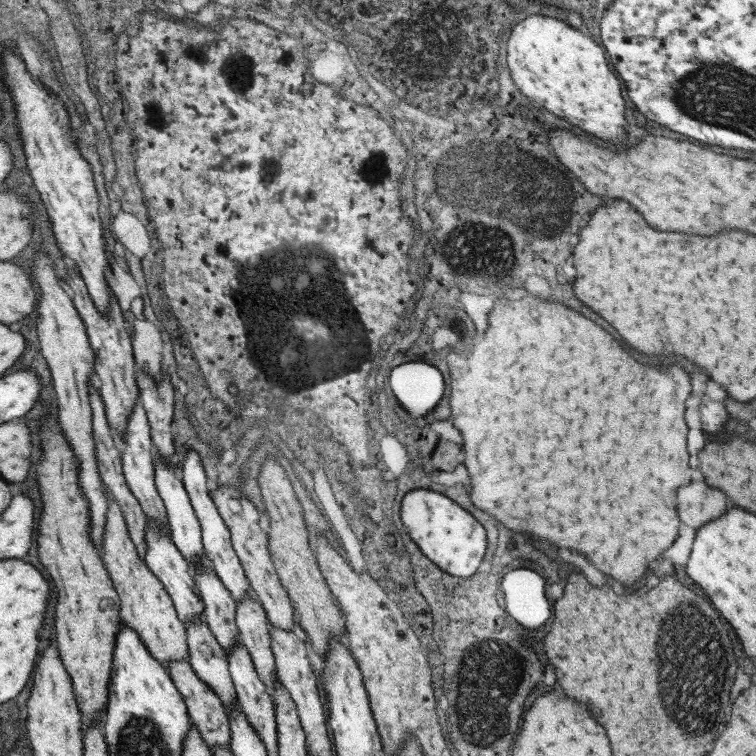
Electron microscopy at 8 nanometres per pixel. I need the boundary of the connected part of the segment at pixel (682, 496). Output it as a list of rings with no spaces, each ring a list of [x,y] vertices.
[[[692,481],[692,486],[680,486],[676,508],[682,522],[698,529],[727,512],[726,497],[719,488],[712,488],[705,481]]]

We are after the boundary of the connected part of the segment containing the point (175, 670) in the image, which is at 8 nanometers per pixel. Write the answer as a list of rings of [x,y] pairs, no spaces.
[[[180,659],[169,662],[167,670],[178,692],[183,696],[192,725],[196,725],[200,729],[201,737],[204,738],[211,752],[213,752],[214,747],[229,748],[231,739],[229,720],[221,698],[208,686],[208,683],[205,683],[195,673],[187,660]]]

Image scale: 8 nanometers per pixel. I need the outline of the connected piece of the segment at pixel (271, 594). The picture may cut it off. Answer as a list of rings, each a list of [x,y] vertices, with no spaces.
[[[211,485],[210,496],[231,532],[231,543],[238,555],[239,561],[245,570],[251,590],[257,594],[257,599],[261,602],[267,614],[267,620],[274,627],[282,630],[296,632],[296,612],[289,594],[282,586],[277,575],[277,569],[273,563],[270,551],[268,550],[267,534],[262,530],[258,521],[260,520],[260,508],[256,507],[248,498],[244,498],[238,490],[232,486]]]

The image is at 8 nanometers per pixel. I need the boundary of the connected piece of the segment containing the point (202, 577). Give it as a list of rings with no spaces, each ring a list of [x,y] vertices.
[[[203,563],[192,568],[193,580],[204,603],[203,616],[216,640],[228,654],[236,643],[241,644],[235,621],[236,600],[216,575],[215,570],[210,570]]]

